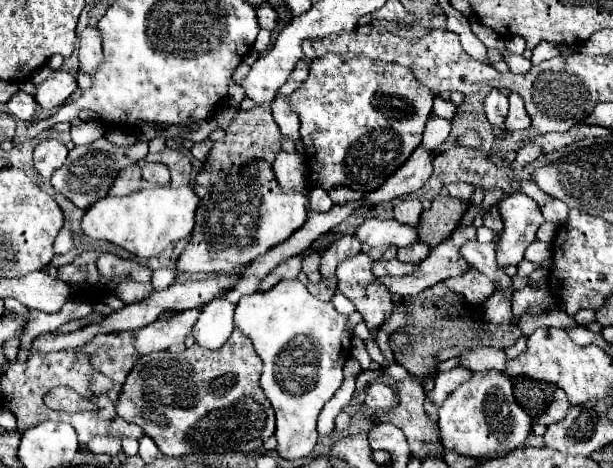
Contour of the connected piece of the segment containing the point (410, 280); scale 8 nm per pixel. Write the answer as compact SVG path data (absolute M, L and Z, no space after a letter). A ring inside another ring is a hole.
M470 225L466 229L456 229L446 241L436 245L430 255L416 265L416 273L404 275L404 277L378 277L376 281L382 283L392 295L398 297L414 297L420 291L446 281L448 277L462 275L468 271L468 263L458 253L458 249L464 245L464 241L476 239L476 229Z

